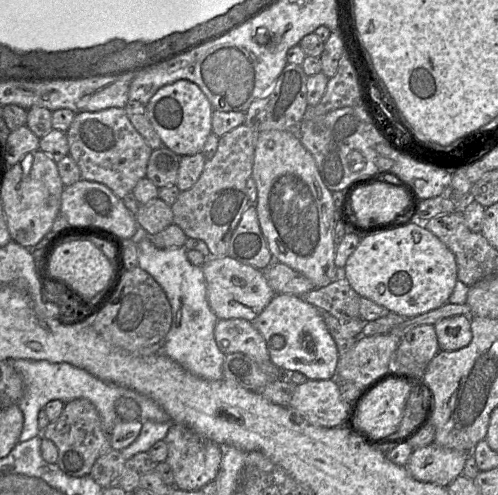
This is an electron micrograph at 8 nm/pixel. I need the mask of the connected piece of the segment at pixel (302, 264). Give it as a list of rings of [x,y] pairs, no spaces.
[[[295,130],[259,132],[251,177],[257,187],[255,204],[259,224],[274,260],[298,270],[309,278],[315,288],[327,286],[336,279],[334,259],[336,246],[333,230],[337,221],[332,192],[324,184],[313,155],[303,146]]]

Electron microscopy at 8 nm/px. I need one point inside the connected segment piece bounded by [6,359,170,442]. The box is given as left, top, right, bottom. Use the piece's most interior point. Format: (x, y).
(43, 381)

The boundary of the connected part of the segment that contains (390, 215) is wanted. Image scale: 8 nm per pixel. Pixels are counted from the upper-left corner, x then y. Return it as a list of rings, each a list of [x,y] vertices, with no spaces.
[[[375,180],[356,189],[351,203],[357,221],[371,225],[396,218],[412,207],[413,198],[400,186]]]

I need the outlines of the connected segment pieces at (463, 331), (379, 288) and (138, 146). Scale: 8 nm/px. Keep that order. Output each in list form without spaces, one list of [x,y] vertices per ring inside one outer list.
[[[456,315],[434,324],[439,349],[455,351],[466,347],[472,340],[471,316]]]
[[[423,222],[361,236],[360,243],[345,264],[346,279],[360,295],[390,312],[414,317],[448,302],[457,279],[452,251]]]
[[[124,108],[78,113],[66,131],[66,136],[69,155],[77,163],[82,179],[104,184],[120,199],[132,193],[136,184],[146,177],[147,165],[153,149],[133,126]]]

